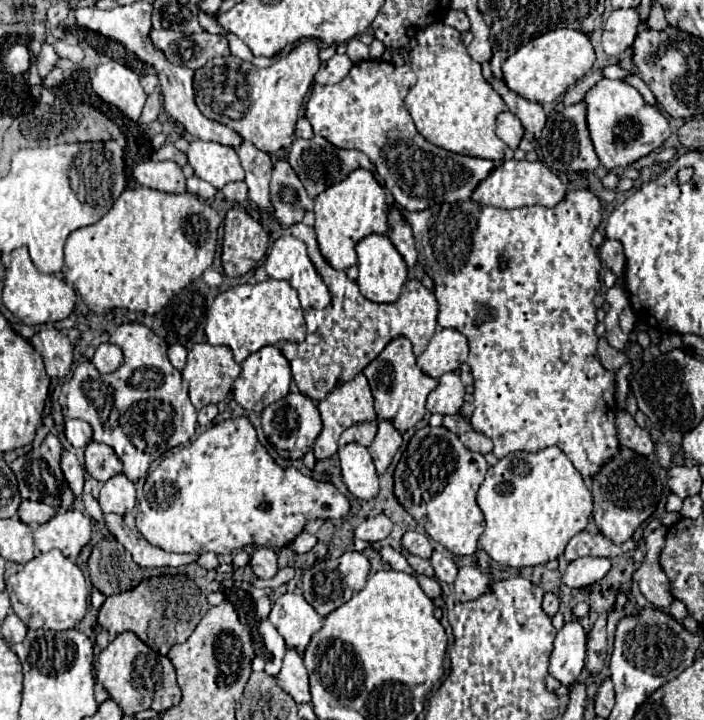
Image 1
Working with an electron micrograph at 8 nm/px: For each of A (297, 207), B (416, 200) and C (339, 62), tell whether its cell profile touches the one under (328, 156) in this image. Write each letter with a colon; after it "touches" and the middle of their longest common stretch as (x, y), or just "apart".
A: touches (298, 178)
B: touches (348, 148)
C: apart

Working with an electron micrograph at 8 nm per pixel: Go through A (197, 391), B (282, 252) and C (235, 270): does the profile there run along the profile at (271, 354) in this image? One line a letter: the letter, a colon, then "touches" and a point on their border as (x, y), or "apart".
A: touches (236, 379)
B: apart
C: apart

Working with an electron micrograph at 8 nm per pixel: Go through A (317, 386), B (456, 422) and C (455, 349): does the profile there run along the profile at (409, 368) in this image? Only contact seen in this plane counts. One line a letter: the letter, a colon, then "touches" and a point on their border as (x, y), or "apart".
A: touches (387, 344)
B: apart
C: touches (422, 370)

